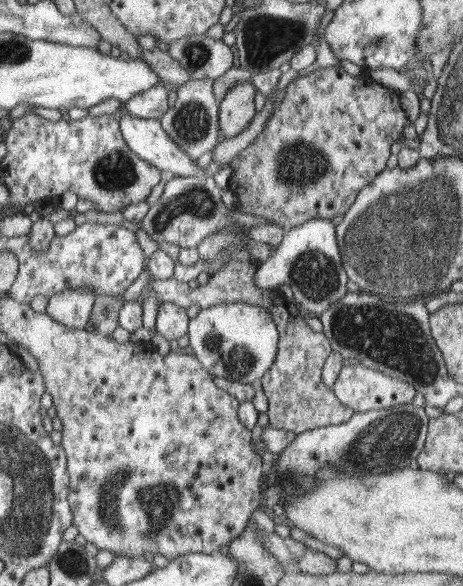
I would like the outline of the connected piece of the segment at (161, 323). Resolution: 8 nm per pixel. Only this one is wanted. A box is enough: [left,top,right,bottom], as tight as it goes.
[156,301,189,340]

